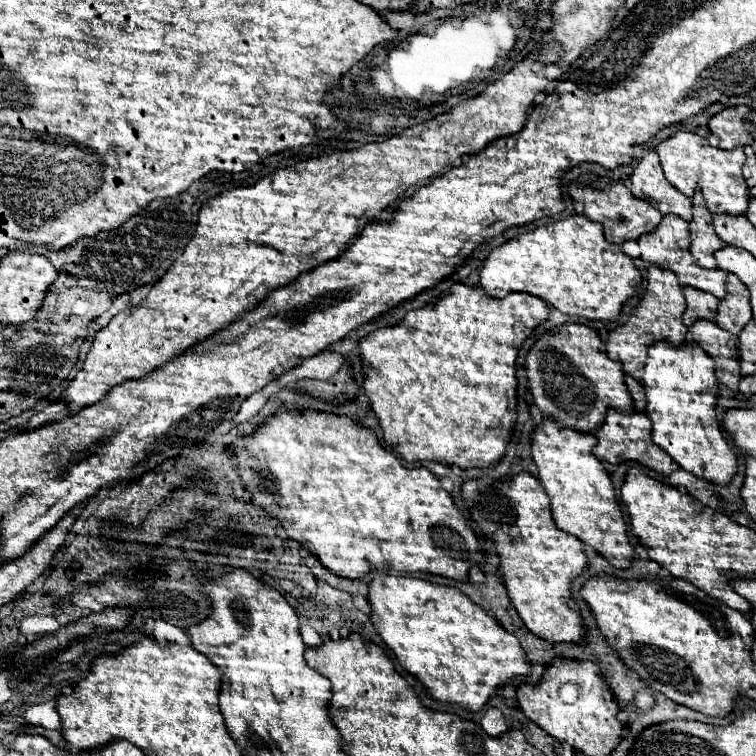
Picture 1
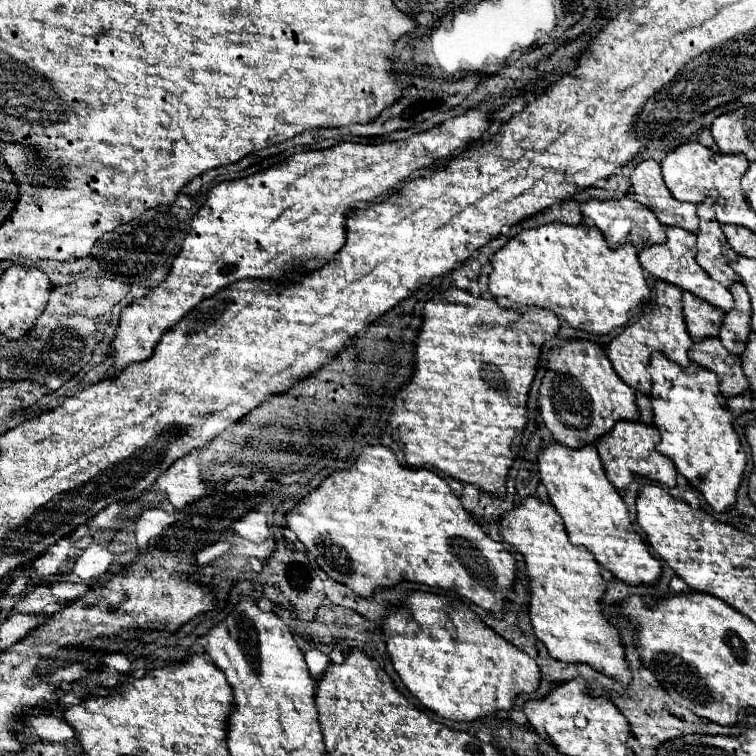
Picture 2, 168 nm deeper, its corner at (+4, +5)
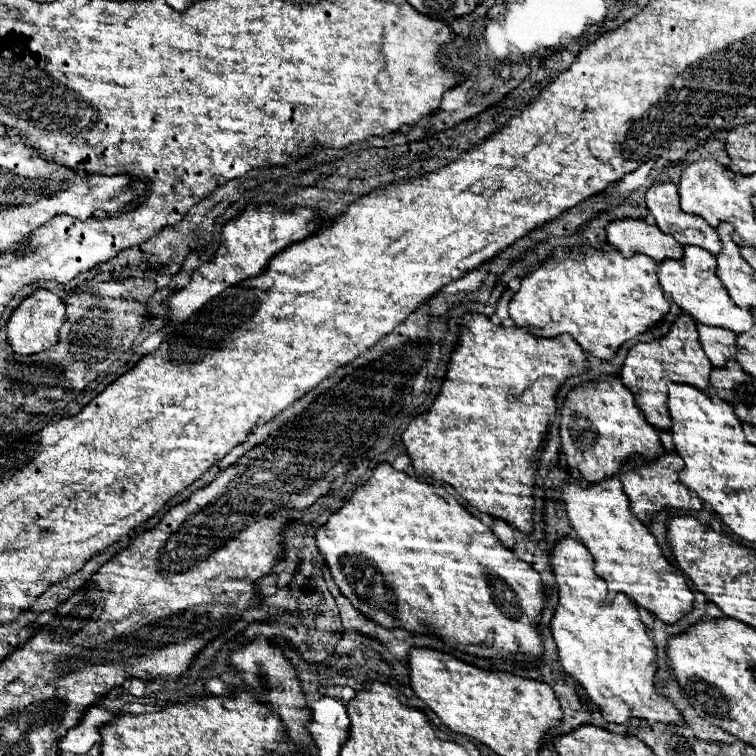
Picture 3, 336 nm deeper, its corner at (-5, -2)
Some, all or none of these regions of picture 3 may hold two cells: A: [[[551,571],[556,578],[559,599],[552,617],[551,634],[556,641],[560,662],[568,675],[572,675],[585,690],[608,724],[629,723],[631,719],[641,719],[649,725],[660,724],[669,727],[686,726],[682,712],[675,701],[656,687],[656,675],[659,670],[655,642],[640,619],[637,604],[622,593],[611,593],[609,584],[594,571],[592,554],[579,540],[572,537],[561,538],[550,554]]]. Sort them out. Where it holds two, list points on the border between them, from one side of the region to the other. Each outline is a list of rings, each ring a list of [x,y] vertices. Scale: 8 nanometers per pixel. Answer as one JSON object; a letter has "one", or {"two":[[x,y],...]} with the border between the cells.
{"A":"one"}

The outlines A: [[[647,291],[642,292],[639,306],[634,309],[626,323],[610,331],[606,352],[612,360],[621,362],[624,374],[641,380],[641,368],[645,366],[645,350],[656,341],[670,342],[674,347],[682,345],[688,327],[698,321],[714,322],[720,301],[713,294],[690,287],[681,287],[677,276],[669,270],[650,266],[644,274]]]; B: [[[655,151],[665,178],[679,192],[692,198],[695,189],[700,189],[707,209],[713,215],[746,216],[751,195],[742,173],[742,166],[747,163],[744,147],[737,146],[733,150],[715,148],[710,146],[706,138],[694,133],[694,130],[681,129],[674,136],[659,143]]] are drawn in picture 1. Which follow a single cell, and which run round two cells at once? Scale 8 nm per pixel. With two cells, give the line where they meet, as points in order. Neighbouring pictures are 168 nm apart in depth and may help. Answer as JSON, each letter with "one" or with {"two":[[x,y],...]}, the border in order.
{"A":{"two":[[682,287],[685,309],[681,318],[682,322],[688,326]]},"B":"one"}

